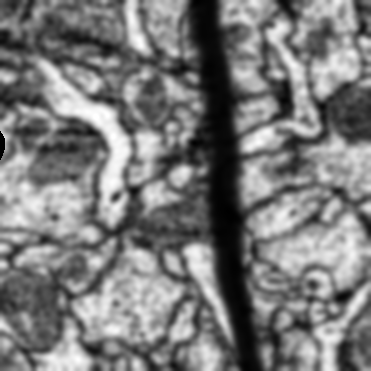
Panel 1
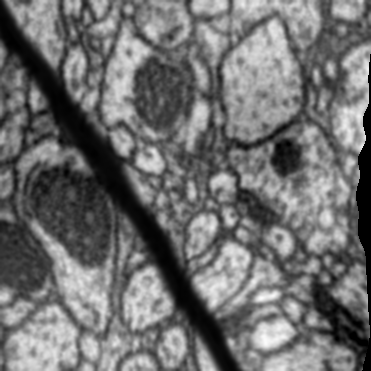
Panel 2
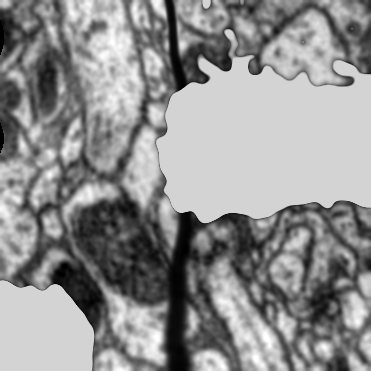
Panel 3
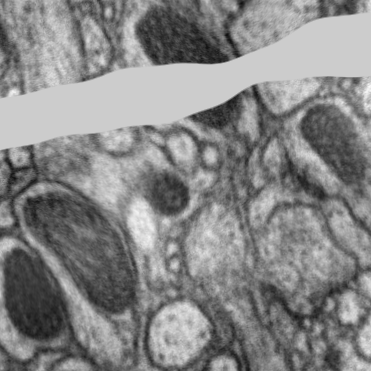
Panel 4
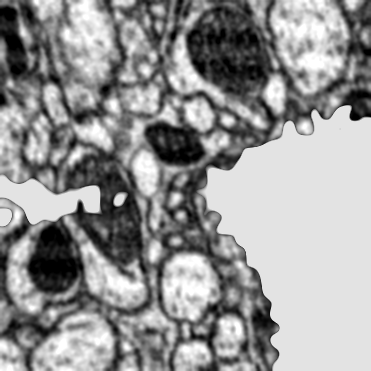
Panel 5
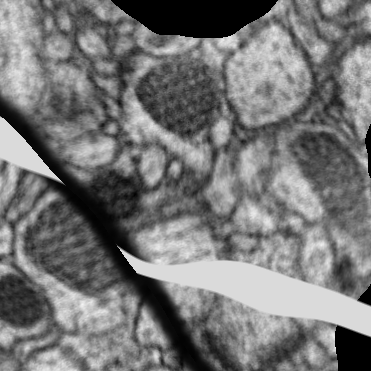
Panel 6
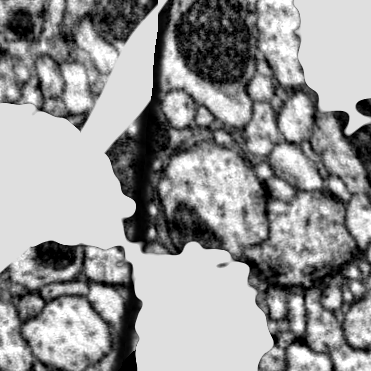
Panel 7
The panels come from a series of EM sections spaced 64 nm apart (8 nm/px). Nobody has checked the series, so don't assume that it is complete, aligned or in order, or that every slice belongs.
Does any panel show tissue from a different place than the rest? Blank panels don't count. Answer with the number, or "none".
1

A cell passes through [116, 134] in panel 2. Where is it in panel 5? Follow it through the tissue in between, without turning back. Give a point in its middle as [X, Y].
[199, 114]

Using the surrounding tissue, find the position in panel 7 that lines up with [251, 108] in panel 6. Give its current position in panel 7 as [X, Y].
[287, 65]

